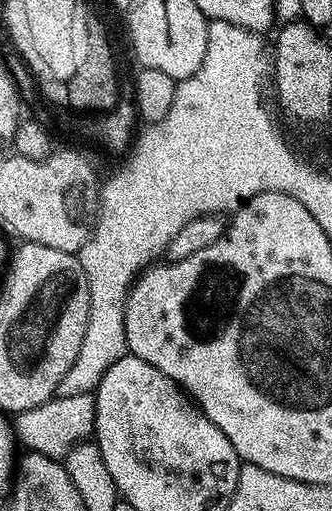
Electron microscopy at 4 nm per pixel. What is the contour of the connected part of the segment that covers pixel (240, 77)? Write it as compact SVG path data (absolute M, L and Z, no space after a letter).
M209 21L209 30L207 31L207 55L203 55L203 63L199 63L199 71L191 75L185 81L177 82L175 99L171 103L171 111L163 115L163 119L150 124L149 129L137 142L132 142L131 152L124 158L125 166L110 179L109 182L102 184L99 189L99 208L97 210L97 223L93 234L89 237L89 242L81 248L79 260L83 271L87 275L89 284L89 318L87 319L87 331L83 335L83 344L79 347L79 355L75 355L75 363L71 363L71 371L63 375L63 380L59 382L56 396L87 395L96 390L97 385L103 379L107 367L115 363L119 358L126 356L127 353L127 335L125 334L125 300L129 297L129 291L139 274L148 269L150 265L158 260L157 257L166 252L169 247L169 240L177 234L179 227L185 223L191 223L191 219L196 217L207 217L210 215L225 215L230 211L236 210L242 203L250 201L255 195L260 193L282 193L283 195L292 195L293 189L285 189L285 157L277 157L277 140L283 136L282 130L277 129L273 122L273 117L269 114L269 109L265 106L265 97L261 94L261 88L271 73L271 53L265 49L266 38L259 33L252 33L243 27L235 27L231 23L222 21Z

